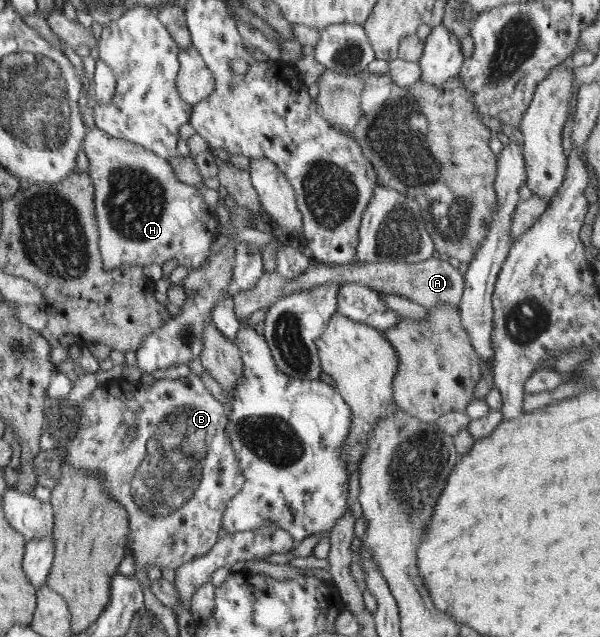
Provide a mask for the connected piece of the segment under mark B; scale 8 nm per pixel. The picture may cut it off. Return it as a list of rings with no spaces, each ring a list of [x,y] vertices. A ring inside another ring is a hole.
[[[189,373],[186,377],[176,380],[156,380],[151,386],[143,386],[142,382],[132,383],[127,380],[108,382],[99,384],[98,388],[82,402],[78,403],[78,417],[76,424],[78,430],[74,435],[70,435],[66,441],[66,451],[61,454],[61,460],[67,465],[73,466],[74,470],[83,471],[87,475],[97,477],[103,483],[105,493],[123,505],[125,513],[129,516],[129,534],[125,547],[130,547],[133,551],[136,568],[147,570],[151,565],[158,565],[160,569],[171,567],[177,569],[188,561],[196,557],[204,556],[218,541],[221,529],[221,520],[225,514],[227,505],[241,492],[245,479],[241,472],[241,466],[237,460],[236,453],[231,447],[230,439],[226,436],[225,426],[228,420],[228,412],[225,404],[218,401],[201,381],[200,376]],[[135,425],[135,434],[127,434],[129,427]]]

